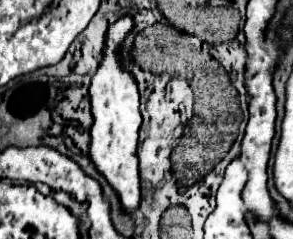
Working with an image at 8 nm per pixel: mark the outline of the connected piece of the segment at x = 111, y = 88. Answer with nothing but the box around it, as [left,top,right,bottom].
[88,16,142,216]

